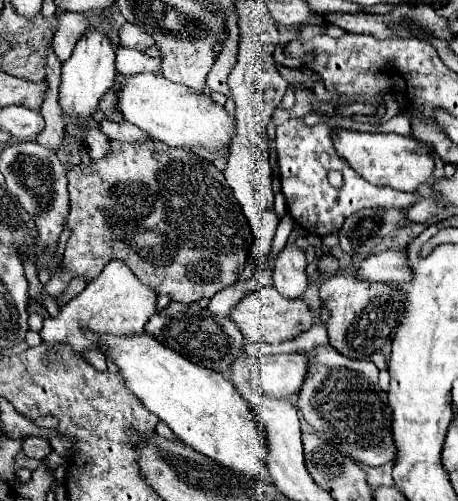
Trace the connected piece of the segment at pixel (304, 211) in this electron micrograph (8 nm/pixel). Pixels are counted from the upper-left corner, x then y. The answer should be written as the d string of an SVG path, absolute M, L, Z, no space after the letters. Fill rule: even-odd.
M290 119L284 125L276 127L276 153L278 153L278 169L282 193L286 197L286 207L292 219L312 235L330 235L338 233L344 219L350 217L352 211L360 211L366 207L408 207L416 201L414 193L394 191L388 187L376 187L364 179L360 179L348 163L336 155L330 141L330 127L326 123L318 123L314 127L306 127L300 119ZM340 171L344 177L344 187L334 189L328 183L328 173Z

